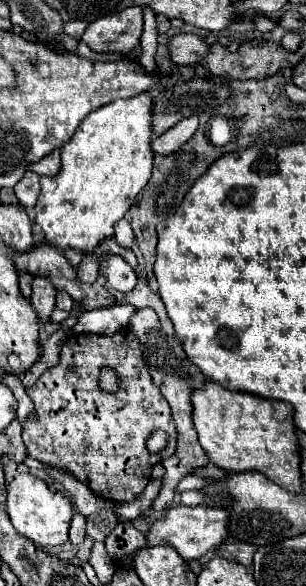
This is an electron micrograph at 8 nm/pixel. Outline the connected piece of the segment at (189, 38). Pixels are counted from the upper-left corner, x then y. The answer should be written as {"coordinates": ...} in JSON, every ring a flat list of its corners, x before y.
{"coordinates":[[177,33,167,43,167,51,173,63,193,65,207,55,209,45,195,33]]}

